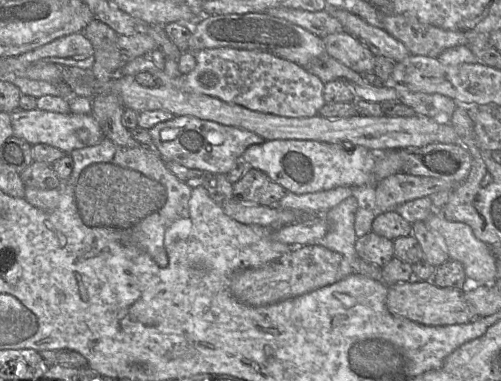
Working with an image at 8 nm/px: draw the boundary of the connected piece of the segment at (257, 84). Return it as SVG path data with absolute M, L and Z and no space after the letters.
M221 47L194 52L195 68L188 74L171 78L164 71L150 73L158 77L164 87L187 93L203 94L236 104L249 110L288 118L309 118L318 115L326 104L324 83L300 65L258 50Z

